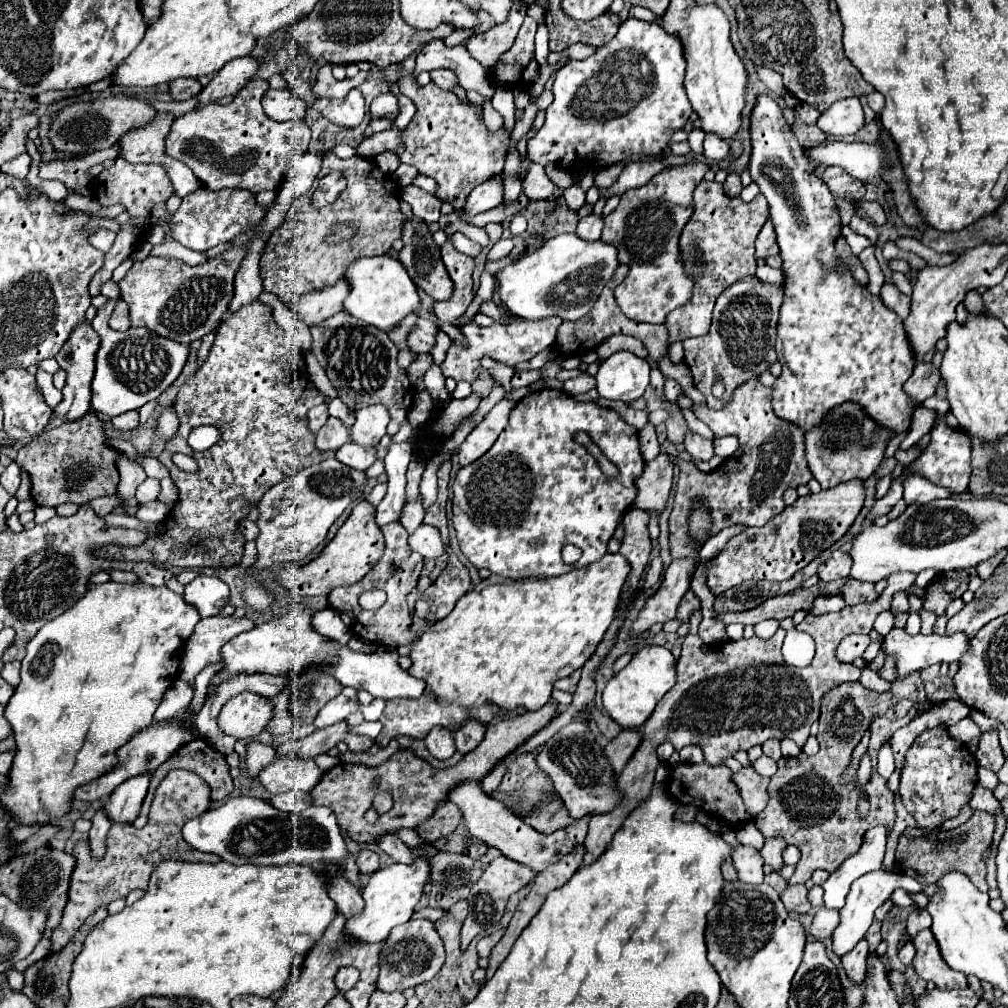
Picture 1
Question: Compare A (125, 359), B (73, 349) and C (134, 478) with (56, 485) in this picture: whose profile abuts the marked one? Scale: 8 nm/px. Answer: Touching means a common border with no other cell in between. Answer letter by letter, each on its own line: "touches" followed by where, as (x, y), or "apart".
A: touches (96, 414)
B: touches (79, 418)
C: touches (117, 472)

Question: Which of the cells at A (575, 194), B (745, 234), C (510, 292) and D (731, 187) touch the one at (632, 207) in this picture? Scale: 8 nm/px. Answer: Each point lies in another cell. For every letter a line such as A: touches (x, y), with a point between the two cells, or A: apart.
A: apart
B: touches (681, 255)
C: touches (613, 246)
D: apart

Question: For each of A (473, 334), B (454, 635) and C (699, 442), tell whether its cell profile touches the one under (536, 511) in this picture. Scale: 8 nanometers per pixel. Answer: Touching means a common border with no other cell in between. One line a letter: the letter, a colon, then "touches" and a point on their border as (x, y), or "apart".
A: apart
B: touches (548, 576)
C: apart

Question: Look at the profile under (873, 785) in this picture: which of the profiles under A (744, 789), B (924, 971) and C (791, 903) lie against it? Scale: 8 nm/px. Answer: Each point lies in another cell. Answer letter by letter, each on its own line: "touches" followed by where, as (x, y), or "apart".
A: touches (767, 801)
B: apart
C: touches (796, 884)

